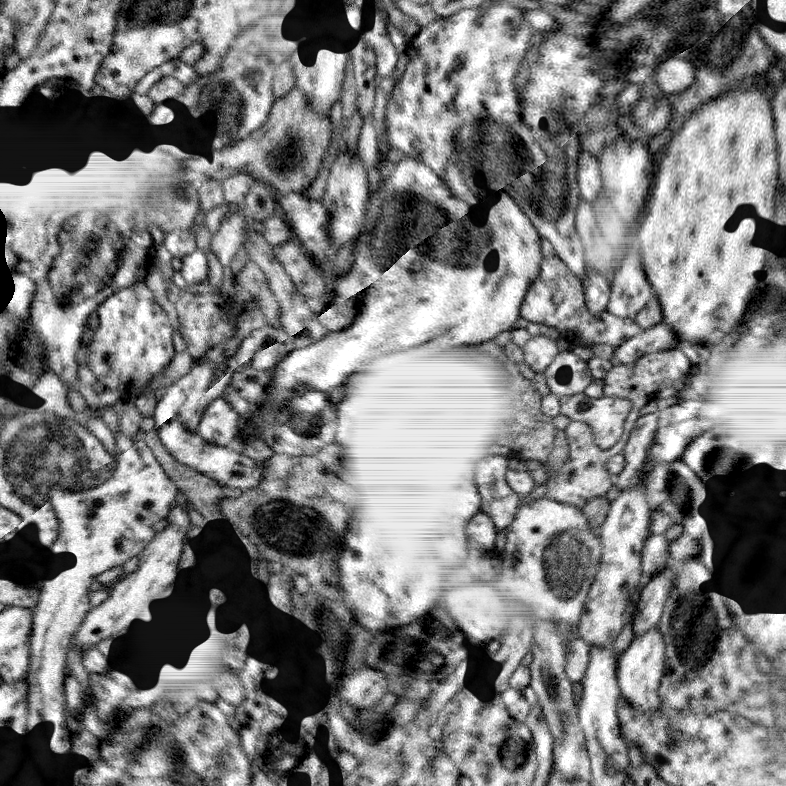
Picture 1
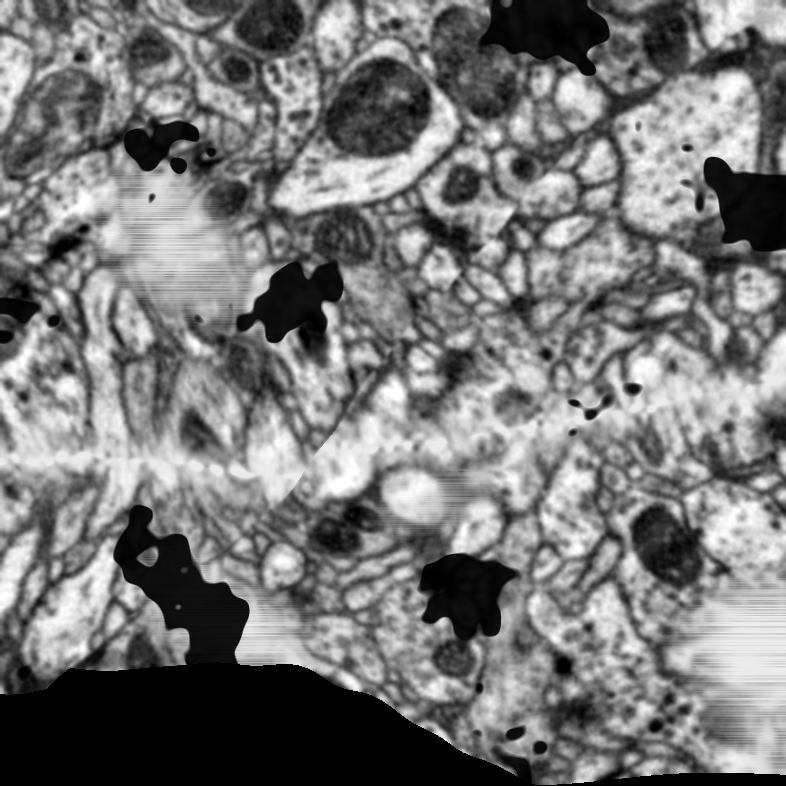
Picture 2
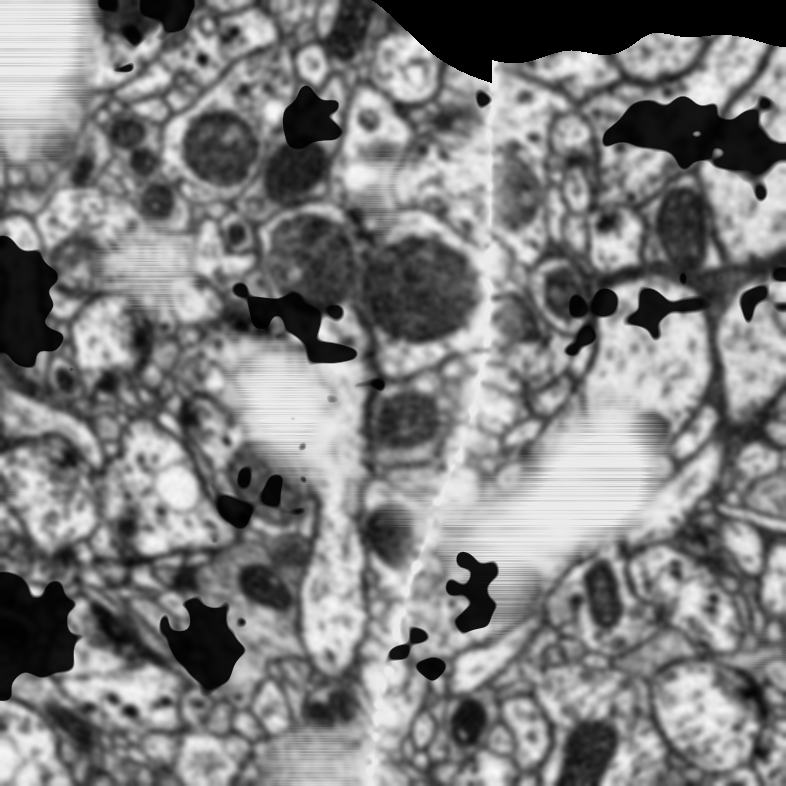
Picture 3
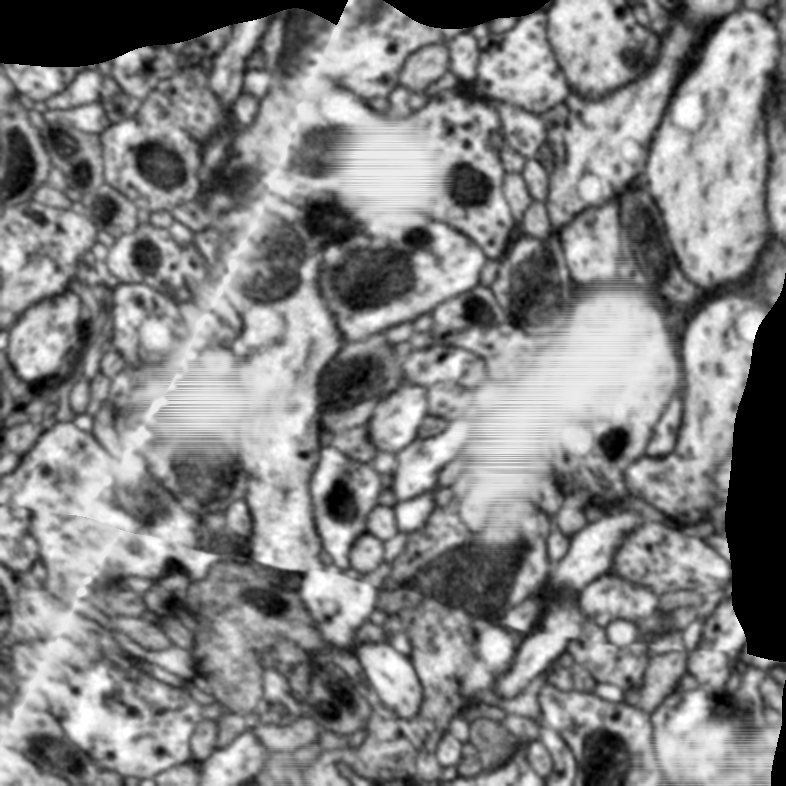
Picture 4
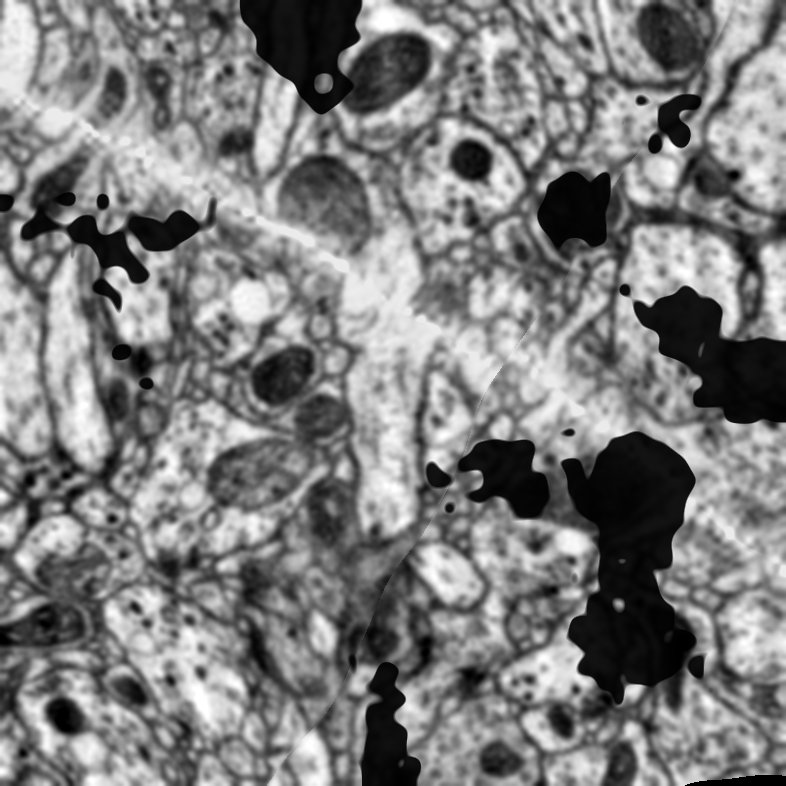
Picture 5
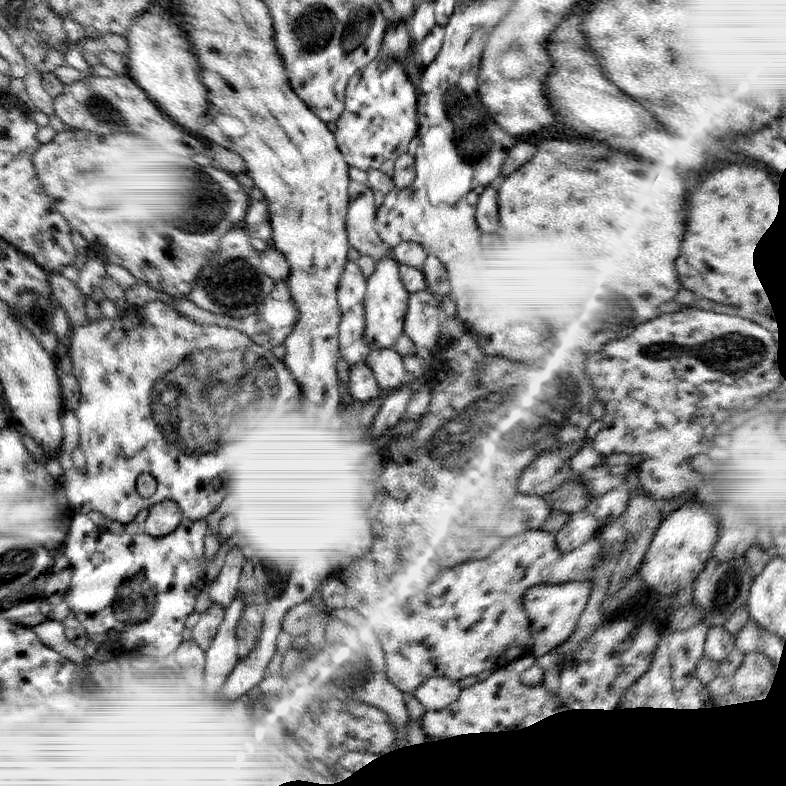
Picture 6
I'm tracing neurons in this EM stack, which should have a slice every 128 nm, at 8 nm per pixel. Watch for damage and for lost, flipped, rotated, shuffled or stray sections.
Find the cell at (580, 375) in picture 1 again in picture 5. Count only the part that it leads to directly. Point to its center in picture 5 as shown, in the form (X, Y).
(511, 339)

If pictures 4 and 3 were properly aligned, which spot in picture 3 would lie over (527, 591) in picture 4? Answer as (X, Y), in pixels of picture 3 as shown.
(558, 591)

